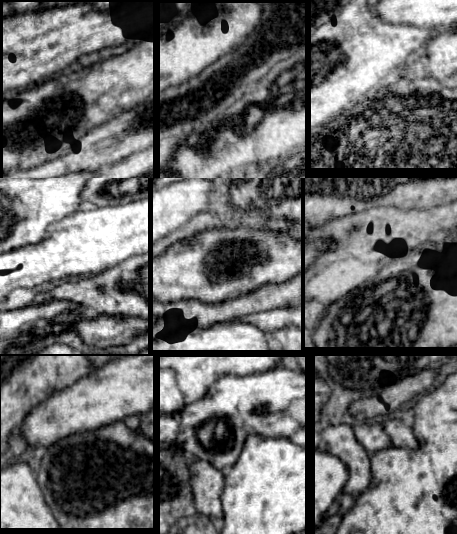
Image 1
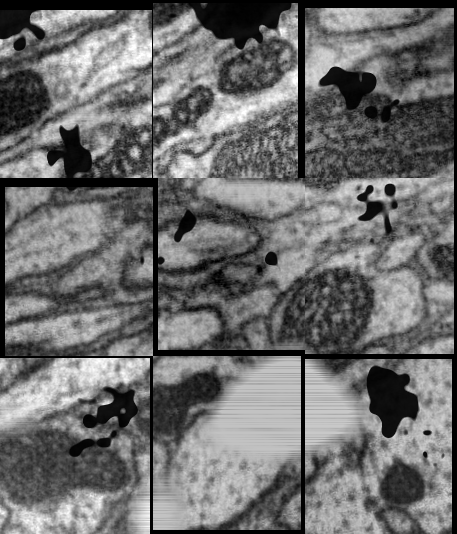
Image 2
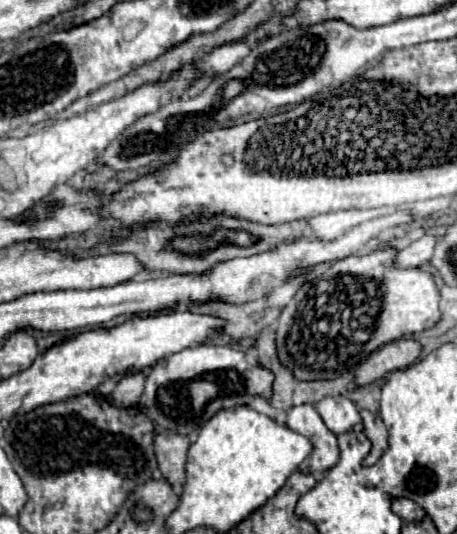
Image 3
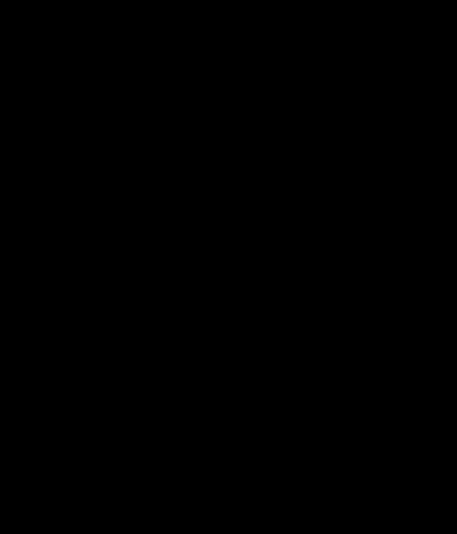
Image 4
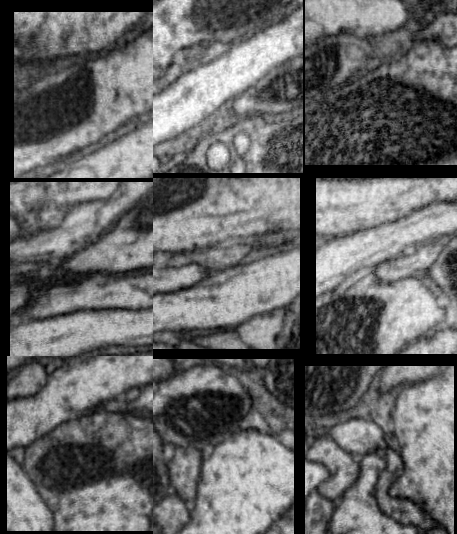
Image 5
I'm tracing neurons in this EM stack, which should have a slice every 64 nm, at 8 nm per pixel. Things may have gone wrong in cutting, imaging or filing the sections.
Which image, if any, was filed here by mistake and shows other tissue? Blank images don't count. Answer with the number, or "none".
none

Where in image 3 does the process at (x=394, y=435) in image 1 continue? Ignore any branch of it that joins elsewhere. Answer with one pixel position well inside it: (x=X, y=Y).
(x=374, y=426)

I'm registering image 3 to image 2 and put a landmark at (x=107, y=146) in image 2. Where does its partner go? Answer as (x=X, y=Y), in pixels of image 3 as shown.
(x=133, y=123)

